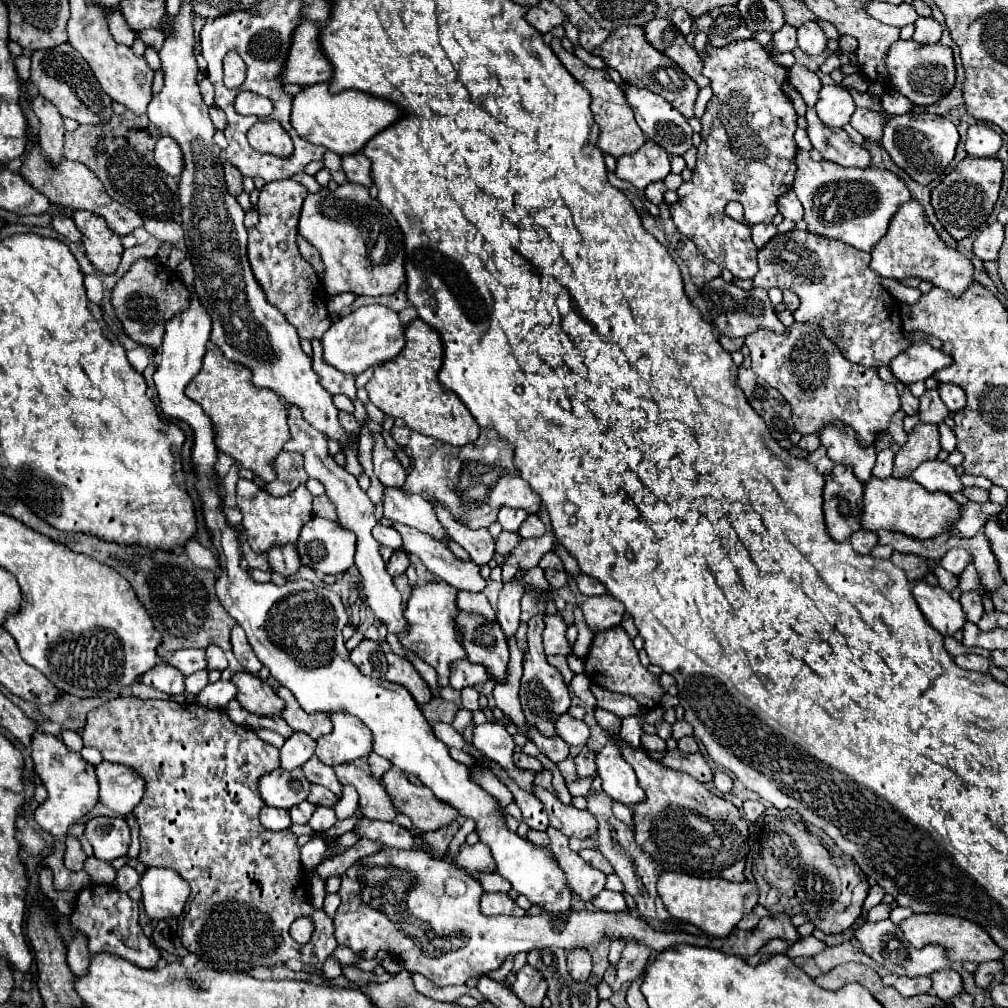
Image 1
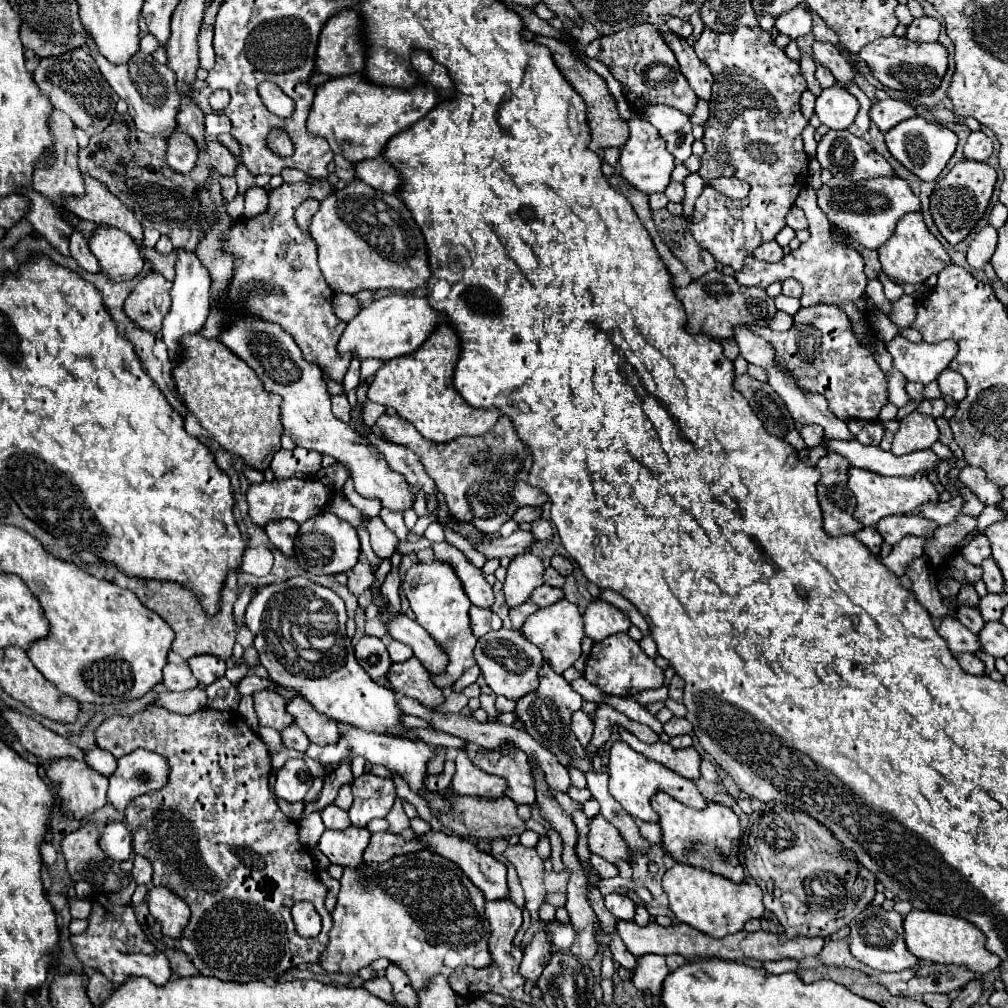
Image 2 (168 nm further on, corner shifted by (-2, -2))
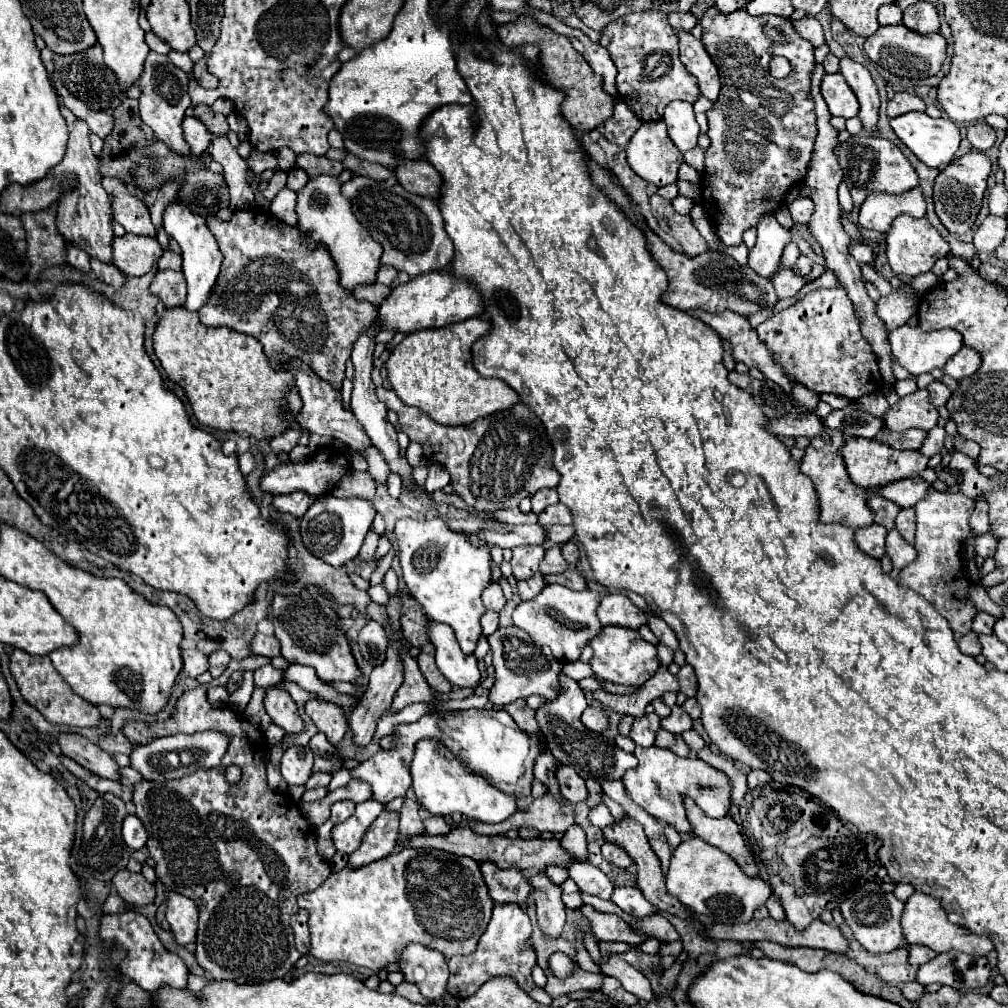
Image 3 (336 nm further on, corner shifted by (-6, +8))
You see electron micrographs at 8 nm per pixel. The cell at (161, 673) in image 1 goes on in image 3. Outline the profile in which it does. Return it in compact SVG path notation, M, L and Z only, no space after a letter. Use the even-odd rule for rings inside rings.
M187 649L187 651L181 651L183 655L183 671L191 677L191 679L197 679L201 673L207 671L209 663L207 663L207 655L197 651L197 649Z

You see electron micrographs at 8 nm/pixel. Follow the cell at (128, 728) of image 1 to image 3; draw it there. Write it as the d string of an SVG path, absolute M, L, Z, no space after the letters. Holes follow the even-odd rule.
M197 687L197 689L191 689L191 691L185 691L177 703L175 703L175 709L171 713L171 717L163 723L145 723L145 721L125 721L123 725L123 735L131 741L131 743L147 743L147 741L153 741L155 737L163 737L165 733L197 733L197 731L223 731L231 743L227 747L227 755L223 755L221 759L221 765L217 767L211 767L211 769L199 769L187 777L181 777L181 779L173 779L173 781L163 781L163 783L153 783L153 781L139 781L133 785L133 803L137 807L135 815L141 819L143 827L147 829L149 833L149 839L147 839L147 849L149 849L149 855L155 859L157 863L157 879L163 883L163 885L175 885L175 889L187 897L191 897L197 907L199 907L199 929L197 929L197 951L195 951L195 957L197 957L197 963L209 971L213 975L213 979L231 979L231 981L237 981L237 983L263 983L263 981L271 981L271 979L277 979L277 977L285 977L295 961L299 957L303 957L307 951L309 951L309 927L307 927L307 911L303 911L301 907L297 907L297 895L299 893L307 893L307 891L315 891L315 887L319 887L329 875L331 875L331 867L319 857L317 849L315 849L315 839L317 839L317 833L315 833L315 827L311 827L311 823L305 819L305 815L301 813L299 809L299 803L295 803L295 799L287 793L277 793L269 787L267 783L267 769L265 769L265 755L267 755L267 743L263 739L263 733L257 729L257 727L251 727L251 723L247 723L247 719L243 719L243 713L235 711L233 707L229 705L223 705L223 707L213 707L209 701L207 701L207 695L205 695L205 687ZM229 765L239 765L241 767L241 781L239 783L229 783L225 779L225 769Z

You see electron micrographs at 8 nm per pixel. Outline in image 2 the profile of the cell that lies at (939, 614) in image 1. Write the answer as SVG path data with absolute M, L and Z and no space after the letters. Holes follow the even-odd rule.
M945 617L939 627L937 627L939 635L947 641L951 653L977 653L981 651L979 645L979 637L971 631L967 631L955 617Z

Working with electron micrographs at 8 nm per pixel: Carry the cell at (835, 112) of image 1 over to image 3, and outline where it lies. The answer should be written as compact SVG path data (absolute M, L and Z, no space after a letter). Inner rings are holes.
M841 73L825 75L823 83L821 83L821 93L823 93L823 99L825 99L831 115L849 119L859 113L859 101L855 99L855 93L845 83Z

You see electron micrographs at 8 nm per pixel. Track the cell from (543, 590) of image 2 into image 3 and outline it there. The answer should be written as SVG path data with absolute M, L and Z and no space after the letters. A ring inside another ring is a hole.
M567 569L567 571L561 573L561 575L547 575L545 581L547 581L547 583L565 585L567 589L575 589L575 591L581 591L581 589L587 587L587 585L585 585L585 579L583 579L577 571L573 571L573 569Z

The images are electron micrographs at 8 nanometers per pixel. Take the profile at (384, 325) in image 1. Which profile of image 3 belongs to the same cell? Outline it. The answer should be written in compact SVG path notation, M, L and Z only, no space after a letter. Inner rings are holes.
M431 271L419 277L413 277L405 285L397 285L385 301L379 305L379 327L395 333L417 333L423 329L439 329L457 321L463 321L467 317L475 317L483 311L483 301L479 299L479 293L467 285L467 281L457 279L449 275L449 271Z

